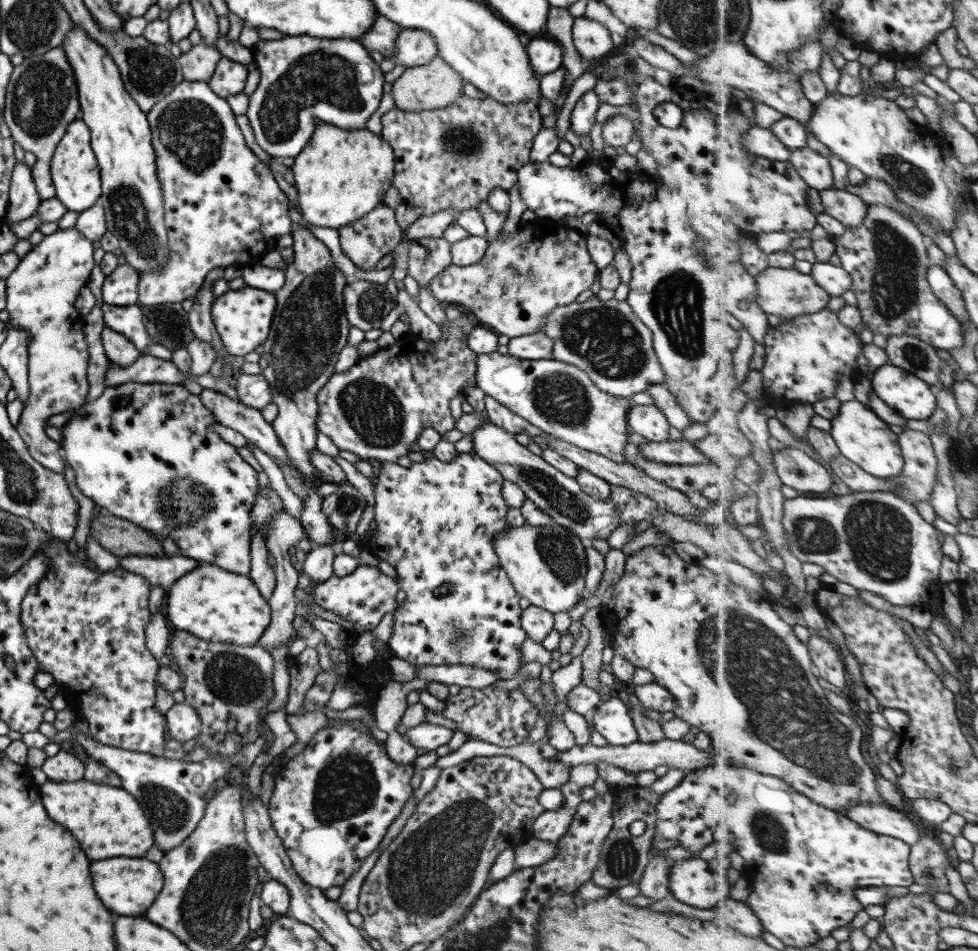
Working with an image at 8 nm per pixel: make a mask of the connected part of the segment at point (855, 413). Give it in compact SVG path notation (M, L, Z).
M858 400L843 403L838 418L832 421L830 431L840 445L842 454L860 464L870 474L892 479L900 476L905 469L906 459L901 445L901 434L896 434L890 428L890 423L886 422L869 403L863 404Z

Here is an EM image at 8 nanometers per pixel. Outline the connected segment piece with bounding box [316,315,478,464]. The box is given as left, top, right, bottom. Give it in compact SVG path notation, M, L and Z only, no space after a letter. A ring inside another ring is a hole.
M463 315L453 321L446 322L446 324L440 324L442 330L442 337L438 342L425 342L420 339L417 335L409 332L408 335L402 339L397 340L392 346L388 348L380 349L376 354L368 356L368 358L360 358L355 364L348 370L340 373L334 373L328 378L328 382L318 390L316 398L318 401L318 418L316 418L317 429L323 432L336 444L339 450L348 450L360 457L362 461L371 461L375 464L378 462L398 462L399 458L406 456L410 451L410 444L417 442L420 433L427 428L433 428L438 431L441 435L454 427L454 416L450 411L450 399L456 394L463 394L463 386L466 383L476 382L476 357L478 354L470 349L466 345L468 334L475 328L473 322Z

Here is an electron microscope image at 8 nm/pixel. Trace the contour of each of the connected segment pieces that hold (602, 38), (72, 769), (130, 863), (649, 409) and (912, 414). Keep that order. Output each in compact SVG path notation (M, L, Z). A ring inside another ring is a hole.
M580 16L573 22L573 44L578 54L587 61L608 54L617 42L604 24Z
M60 750L52 757L47 757L41 769L47 774L48 780L54 782L82 780L85 770L84 764L76 755L64 750Z
M106 858L92 862L90 866L92 882L98 898L106 908L122 914L122 916L140 916L154 902L158 892L162 890L162 872L156 862L144 858Z
M632 405L627 414L631 433L640 434L650 442L669 440L671 428L666 415L656 405Z
M894 363L885 364L879 367L869 386L876 388L878 396L884 398L892 408L895 408L902 416L907 419L924 420L934 416L939 407L937 391L933 389L926 379L920 378L913 371L906 370Z

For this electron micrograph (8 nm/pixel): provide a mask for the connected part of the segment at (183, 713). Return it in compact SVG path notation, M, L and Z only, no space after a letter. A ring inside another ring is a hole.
M174 704L165 717L168 739L175 739L184 744L194 737L198 737L200 716L190 704Z

